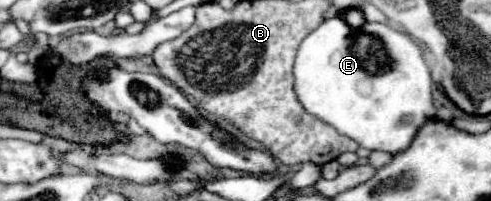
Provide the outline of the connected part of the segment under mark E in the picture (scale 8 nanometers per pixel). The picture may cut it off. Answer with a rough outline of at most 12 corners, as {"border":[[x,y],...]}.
{"border":[[341,16],[301,42],[305,110],[399,154],[437,116],[419,46]]}

